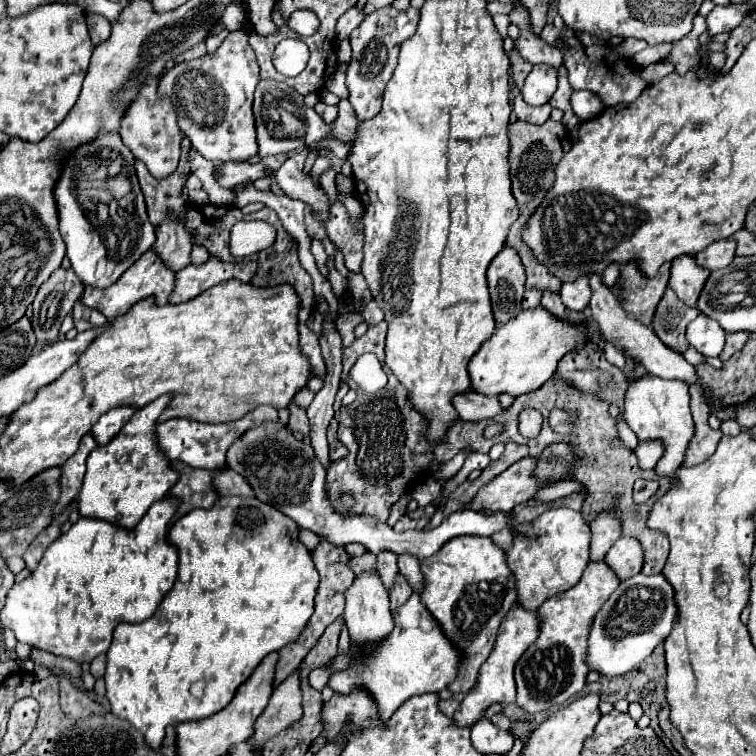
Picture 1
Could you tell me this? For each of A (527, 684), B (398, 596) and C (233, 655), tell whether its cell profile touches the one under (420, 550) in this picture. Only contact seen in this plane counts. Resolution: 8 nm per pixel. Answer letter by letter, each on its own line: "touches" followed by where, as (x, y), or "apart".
A: apart
B: apart
C: touches (278, 510)

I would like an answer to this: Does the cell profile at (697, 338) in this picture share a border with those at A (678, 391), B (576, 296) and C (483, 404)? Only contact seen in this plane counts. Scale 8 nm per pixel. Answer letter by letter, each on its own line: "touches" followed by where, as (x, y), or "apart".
A: apart
B: apart
C: apart

